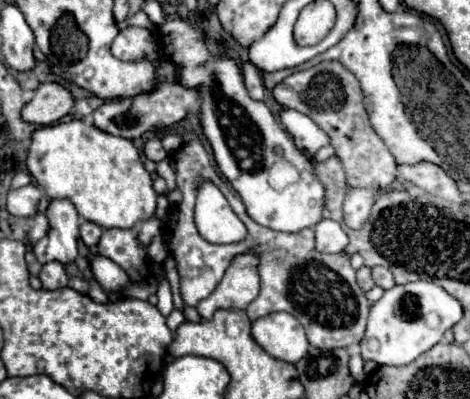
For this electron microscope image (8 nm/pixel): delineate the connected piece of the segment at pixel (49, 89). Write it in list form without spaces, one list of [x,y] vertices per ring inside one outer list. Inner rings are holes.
[[[48,82],[38,86],[34,98],[24,106],[22,118],[36,126],[48,126],[70,114],[72,108],[72,92],[58,82]]]

